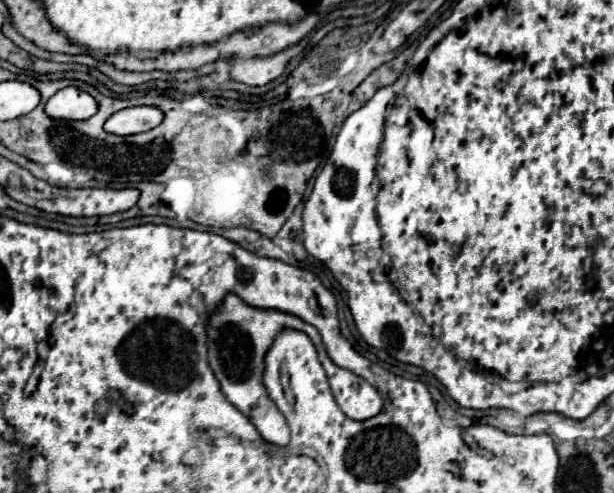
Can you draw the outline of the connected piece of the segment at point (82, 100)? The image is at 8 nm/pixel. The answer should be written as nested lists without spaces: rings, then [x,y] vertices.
[[[66,87],[52,95],[46,103],[46,115],[52,119],[80,121],[88,119],[98,111],[98,101],[84,89]]]

